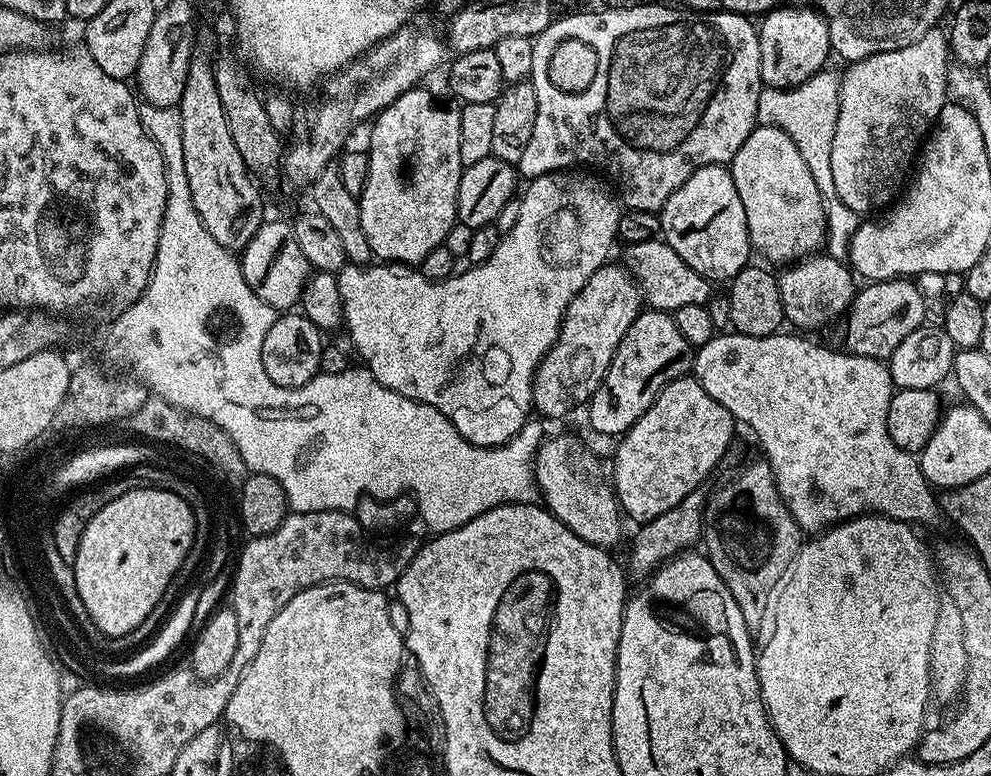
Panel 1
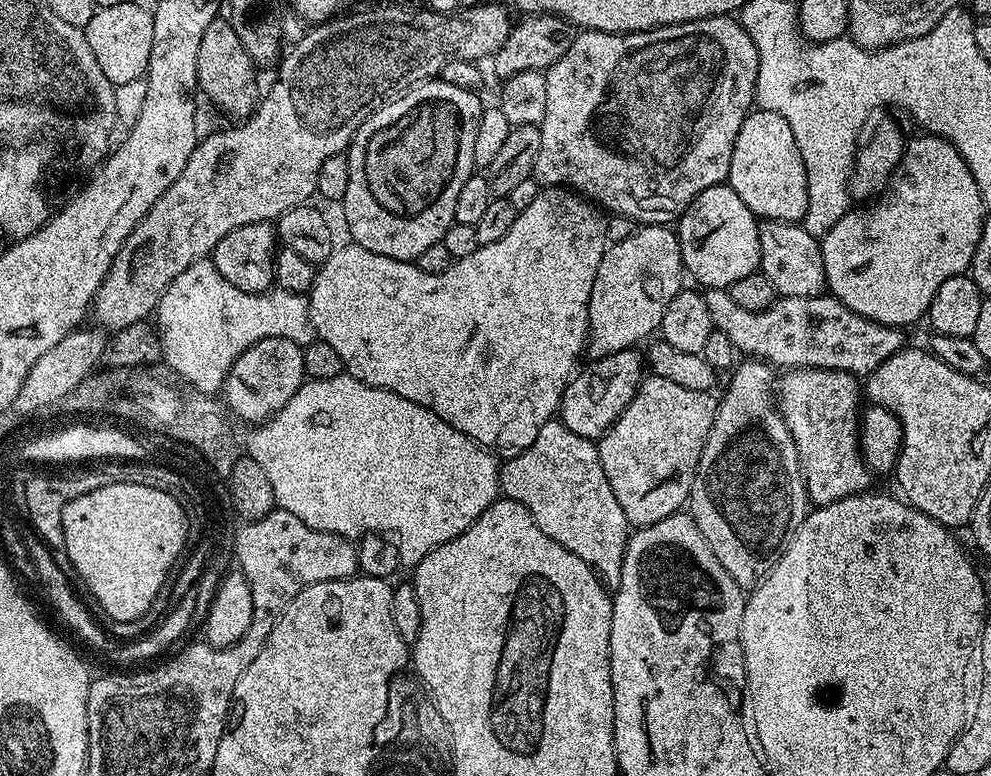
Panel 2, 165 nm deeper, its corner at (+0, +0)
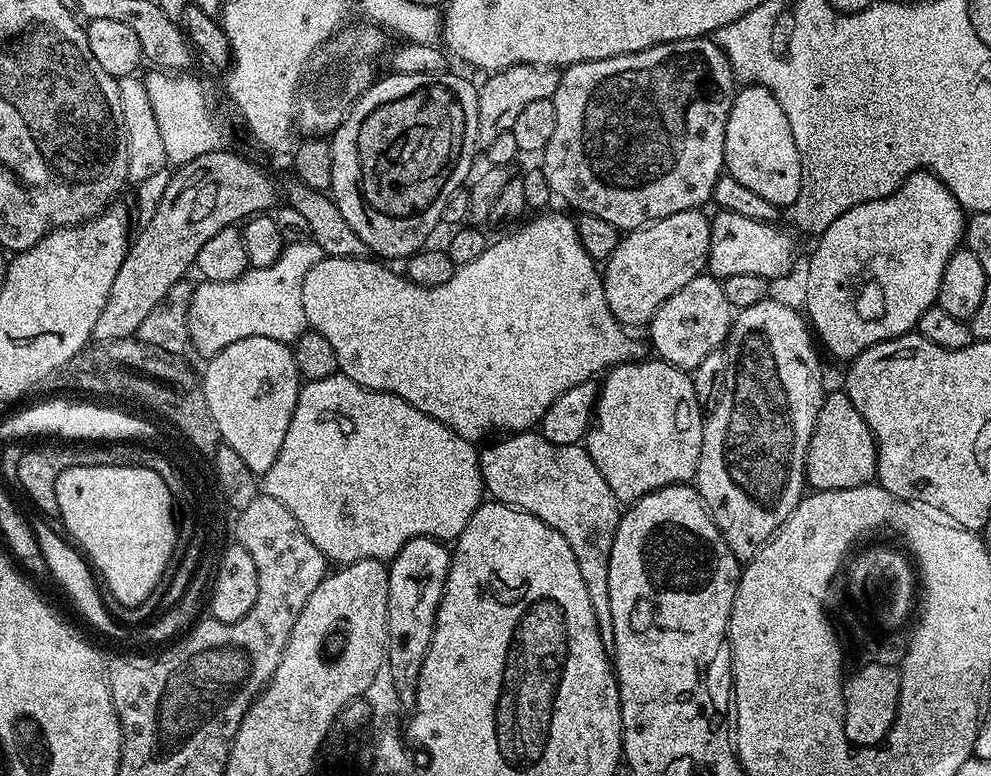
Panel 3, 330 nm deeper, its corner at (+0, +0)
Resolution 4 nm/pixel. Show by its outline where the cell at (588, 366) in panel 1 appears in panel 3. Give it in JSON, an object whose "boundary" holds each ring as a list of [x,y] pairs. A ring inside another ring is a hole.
{"boundary":[[[695,208],[682,210],[678,214],[670,214],[670,218],[655,220],[654,223],[647,224],[645,228],[631,229],[621,239],[614,254],[602,268],[606,306],[610,306],[614,318],[621,326],[647,325],[658,310],[658,306],[662,306],[662,302],[666,302],[666,298],[670,298],[670,294],[678,294],[678,290],[682,290],[682,286],[686,286],[686,282],[690,282],[707,269],[712,222],[707,215],[704,217],[704,214],[703,211]]]}

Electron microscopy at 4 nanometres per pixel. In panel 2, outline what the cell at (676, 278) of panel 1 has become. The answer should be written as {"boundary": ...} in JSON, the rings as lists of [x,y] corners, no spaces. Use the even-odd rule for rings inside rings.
{"boundary":[[[704,288],[703,293],[706,307],[710,310],[712,327],[722,330],[722,334],[726,334],[730,342],[734,342],[737,353],[765,361],[780,370],[825,368],[826,370],[849,372],[851,376],[864,378],[868,373],[878,370],[878,366],[882,366],[886,358],[893,356],[906,344],[905,333],[901,329],[862,318],[831,294],[782,296],[766,310],[755,312],[754,310],[742,310],[742,306],[737,306],[726,288]]]}

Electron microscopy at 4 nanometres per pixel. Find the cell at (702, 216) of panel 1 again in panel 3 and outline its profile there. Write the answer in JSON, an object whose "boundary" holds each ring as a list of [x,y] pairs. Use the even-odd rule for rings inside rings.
{"boundary":[[[717,211],[711,217],[710,254],[707,271],[717,278],[734,274],[758,274],[769,282],[776,282],[792,268],[796,260],[796,244],[788,232],[775,228],[775,223],[767,220],[746,218],[742,214]]]}

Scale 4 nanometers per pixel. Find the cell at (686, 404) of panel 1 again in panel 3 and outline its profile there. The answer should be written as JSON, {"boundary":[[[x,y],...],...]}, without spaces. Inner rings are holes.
{"boundary":[[[645,358],[616,365],[603,380],[604,385],[601,383],[598,388],[596,410],[586,437],[586,447],[594,466],[598,466],[598,474],[606,478],[606,486],[614,490],[616,499],[635,502],[659,488],[695,481],[706,416],[698,406],[691,375],[685,369],[676,368],[659,358]]]}

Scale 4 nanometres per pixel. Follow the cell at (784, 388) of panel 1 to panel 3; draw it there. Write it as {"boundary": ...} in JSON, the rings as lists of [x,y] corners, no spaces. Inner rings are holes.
{"boundary":[[[552,211],[533,215],[536,217],[529,224],[521,223],[512,230],[517,232],[509,231],[504,234],[509,236],[504,236],[501,240],[493,239],[488,248],[482,250],[482,255],[474,258],[474,262],[459,265],[450,282],[442,282],[442,286],[433,288],[418,286],[408,279],[407,275],[400,273],[399,276],[398,273],[391,272],[387,263],[376,258],[325,256],[317,264],[310,266],[310,274],[306,274],[302,282],[302,310],[306,310],[308,328],[323,334],[330,341],[330,346],[338,357],[341,373],[370,391],[388,392],[391,396],[410,402],[415,408],[422,410],[422,414],[442,422],[466,440],[479,441],[479,436],[484,436],[487,432],[511,434],[535,429],[554,402],[554,398],[566,394],[570,386],[589,383],[596,378],[592,376],[599,377],[605,370],[611,370],[618,364],[626,364],[629,360],[642,360],[646,356],[646,348],[644,352],[642,345],[632,344],[631,338],[624,333],[627,331],[614,318],[610,306],[606,306],[603,275],[598,271],[597,261],[592,260],[590,254],[586,254],[586,246],[580,241],[580,232],[576,228],[576,220]]]}

